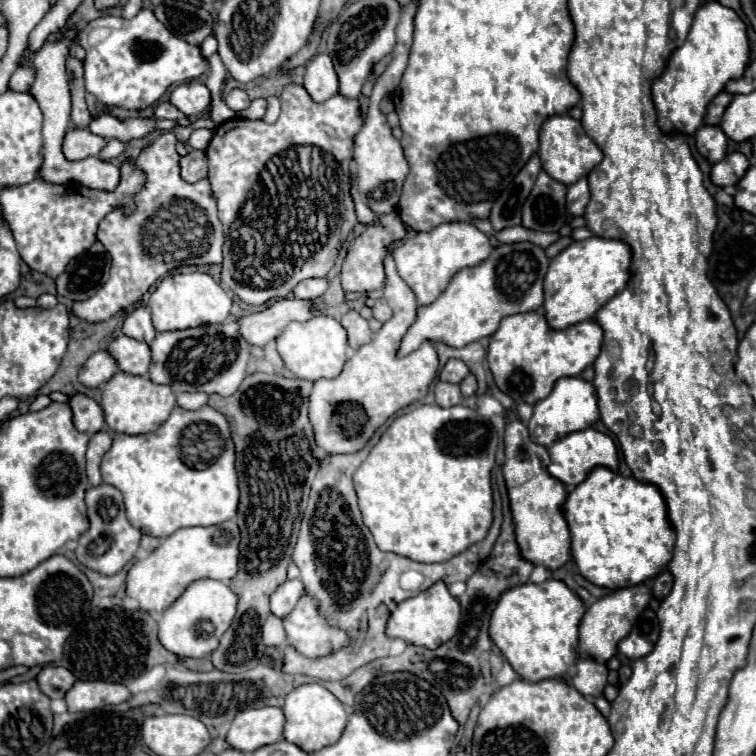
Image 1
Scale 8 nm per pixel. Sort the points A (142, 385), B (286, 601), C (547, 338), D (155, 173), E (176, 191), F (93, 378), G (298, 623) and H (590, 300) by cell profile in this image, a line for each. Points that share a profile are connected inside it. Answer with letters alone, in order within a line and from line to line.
A
B
C
D E
F
G
H

